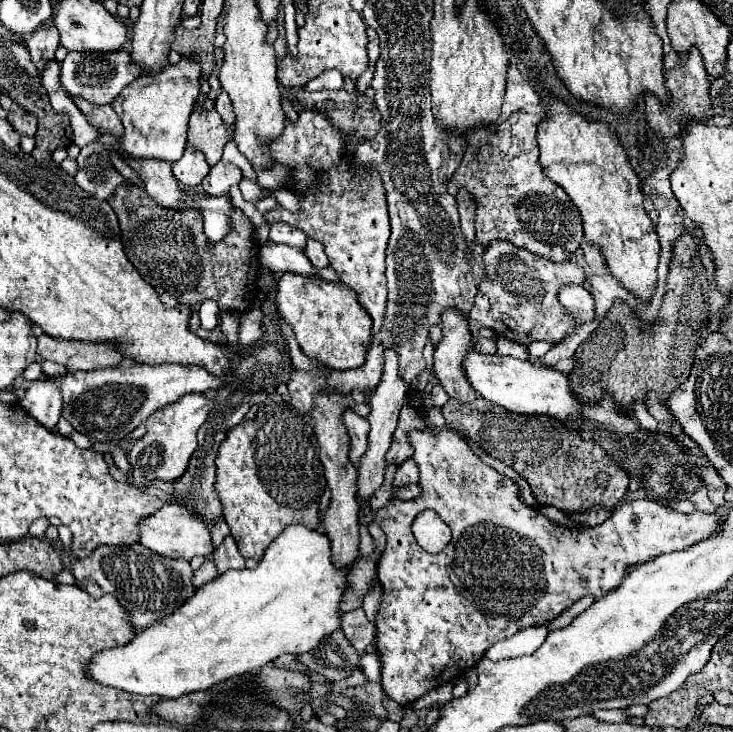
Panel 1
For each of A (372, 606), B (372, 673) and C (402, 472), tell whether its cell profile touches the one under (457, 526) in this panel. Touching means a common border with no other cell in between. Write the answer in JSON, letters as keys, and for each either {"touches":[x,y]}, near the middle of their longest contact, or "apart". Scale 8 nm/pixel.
{"A":{"touches":[381,598]},"B":{"touches":[380,665]},"C":{"touches":[418,468]}}

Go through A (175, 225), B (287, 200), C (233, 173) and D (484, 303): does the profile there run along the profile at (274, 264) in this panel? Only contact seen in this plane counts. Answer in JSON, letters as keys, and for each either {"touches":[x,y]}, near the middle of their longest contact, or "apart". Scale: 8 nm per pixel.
{"A":{"touches":[258,257]},"B":"apart","C":"apart","D":"apart"}

